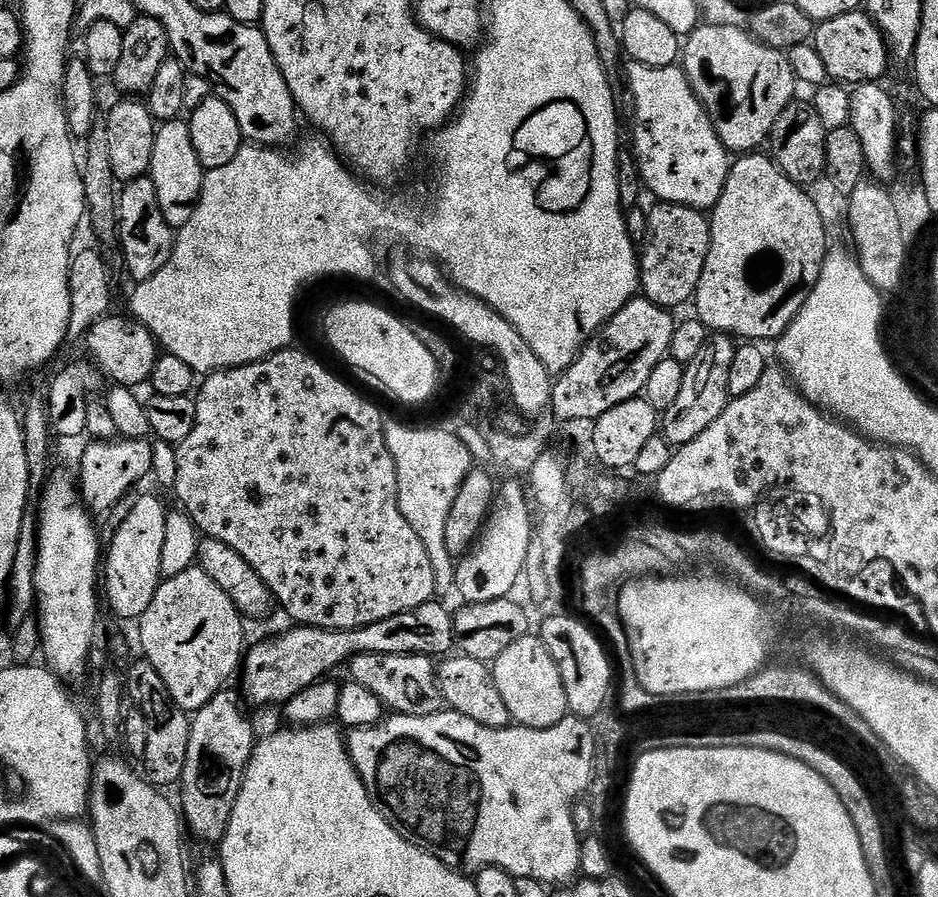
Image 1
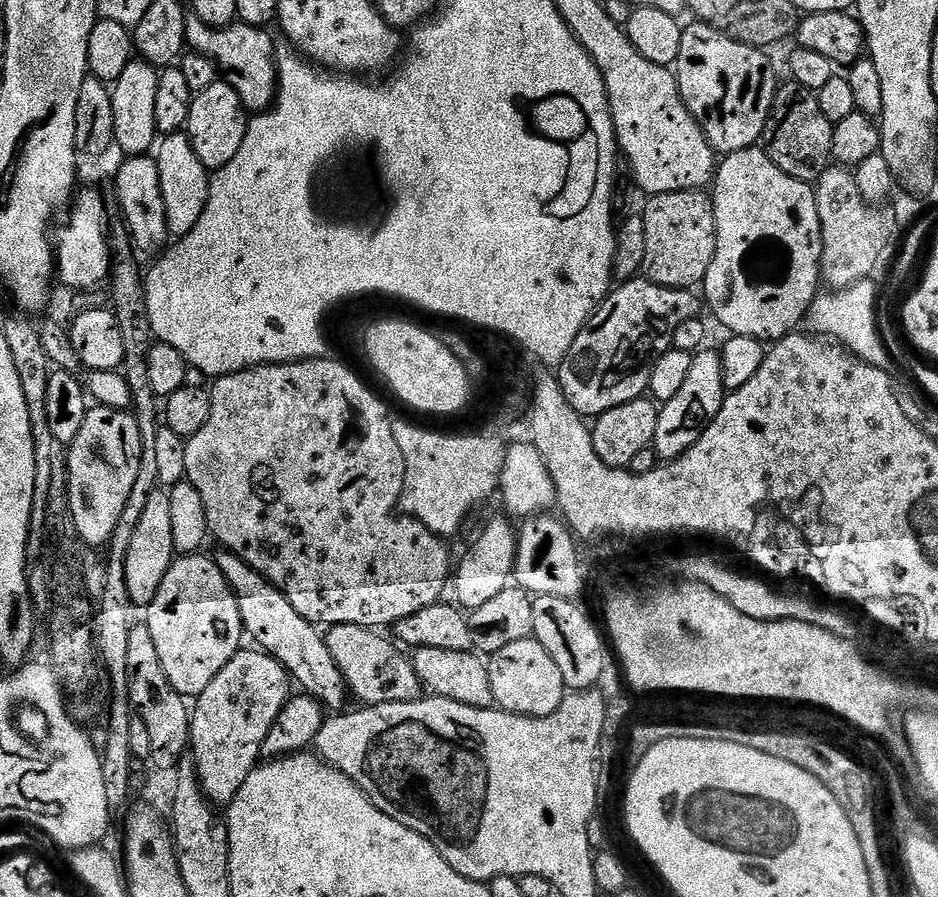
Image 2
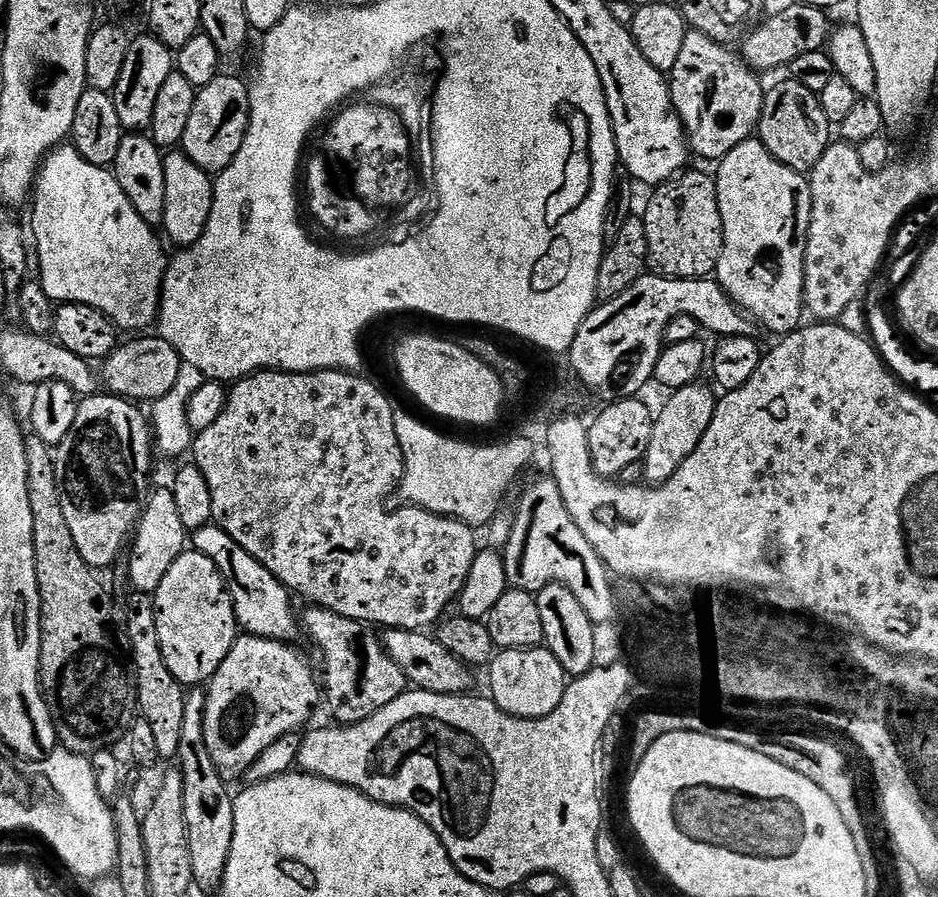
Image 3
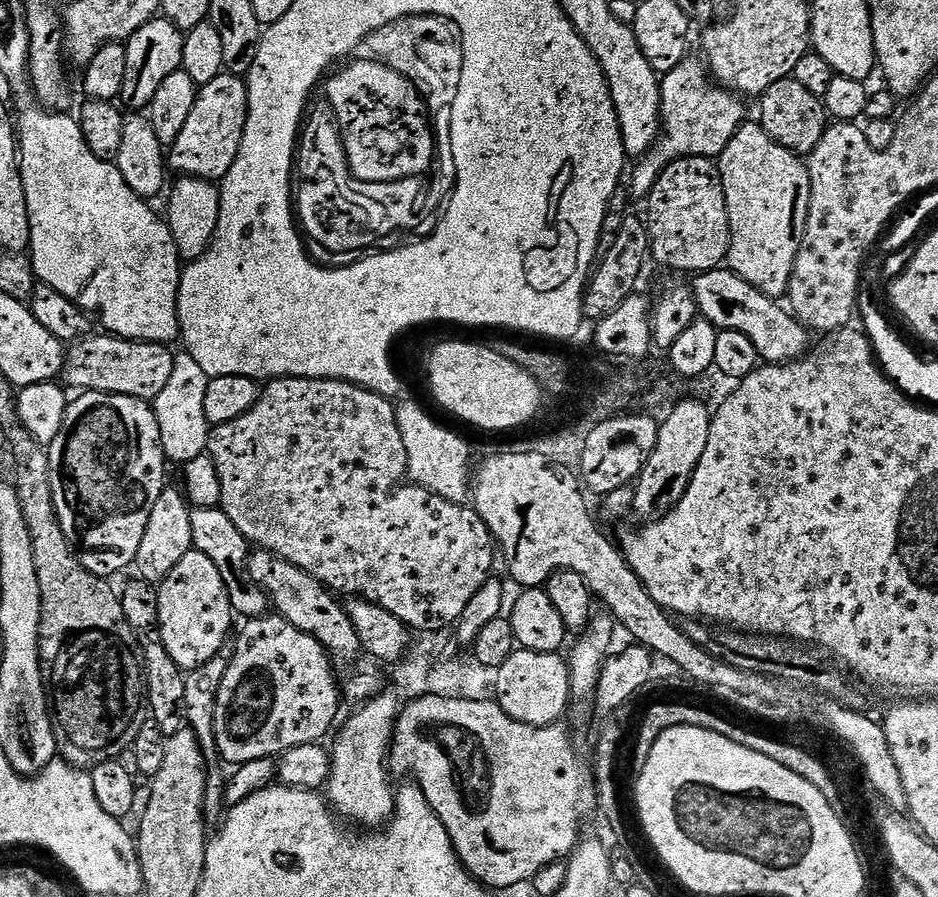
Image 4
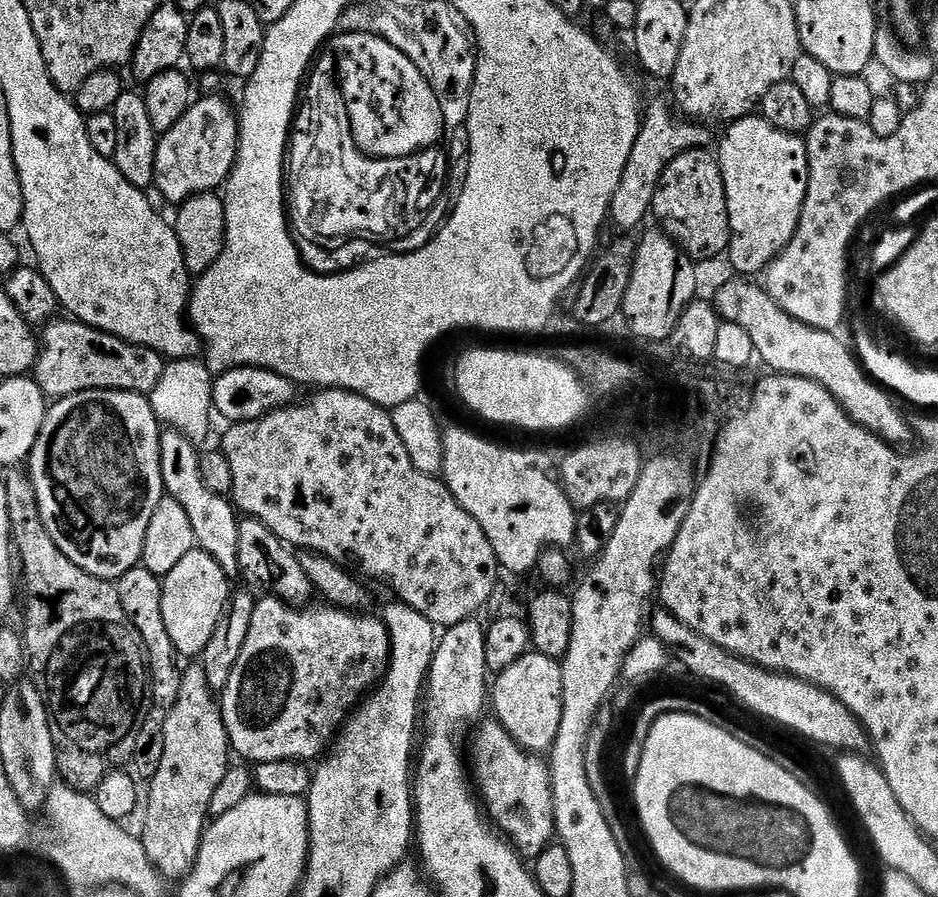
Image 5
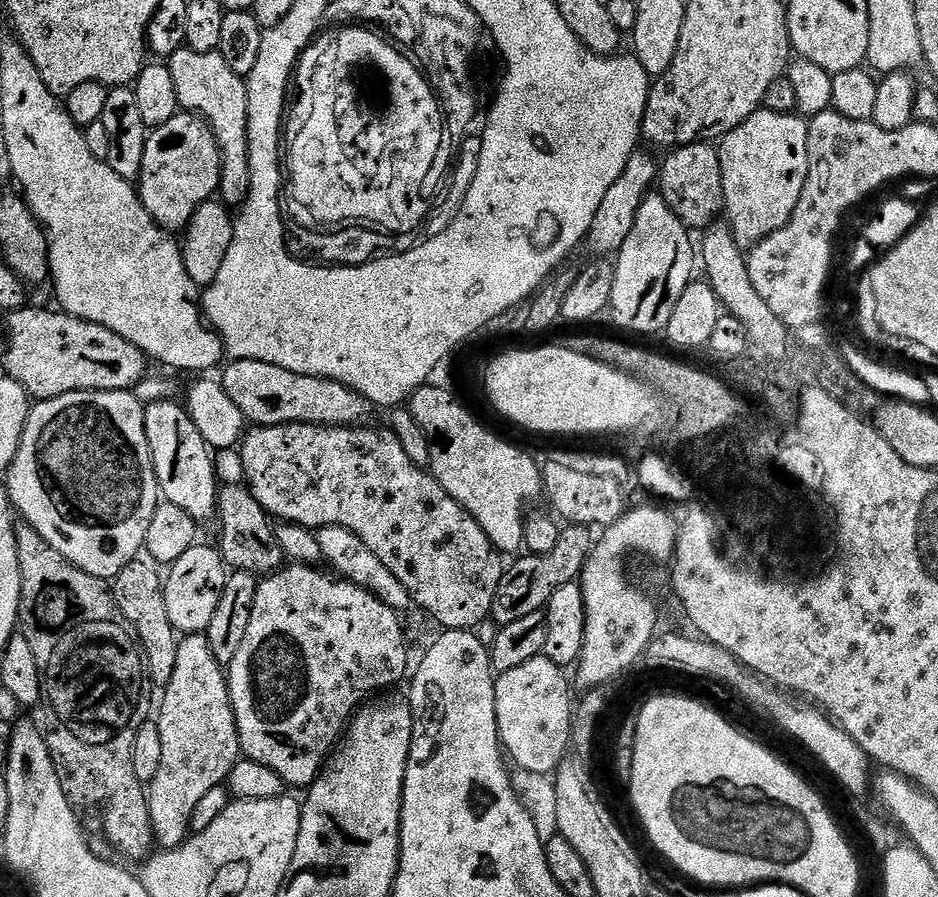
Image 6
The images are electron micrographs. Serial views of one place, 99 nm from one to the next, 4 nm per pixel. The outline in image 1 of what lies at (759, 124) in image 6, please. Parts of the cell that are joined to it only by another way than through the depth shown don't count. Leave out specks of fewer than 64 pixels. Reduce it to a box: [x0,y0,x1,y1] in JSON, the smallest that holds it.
[694,154,830,342]

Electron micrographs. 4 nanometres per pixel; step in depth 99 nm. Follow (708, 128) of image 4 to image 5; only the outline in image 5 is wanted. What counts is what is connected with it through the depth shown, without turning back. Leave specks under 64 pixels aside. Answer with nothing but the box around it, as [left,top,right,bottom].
[610,99,709,230]

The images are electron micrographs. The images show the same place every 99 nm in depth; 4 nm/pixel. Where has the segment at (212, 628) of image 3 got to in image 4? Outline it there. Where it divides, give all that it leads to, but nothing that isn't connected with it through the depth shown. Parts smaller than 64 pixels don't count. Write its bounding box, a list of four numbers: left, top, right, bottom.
[158,550,234,670]

